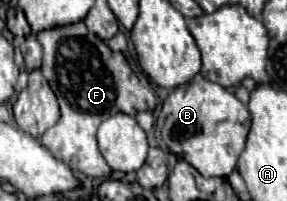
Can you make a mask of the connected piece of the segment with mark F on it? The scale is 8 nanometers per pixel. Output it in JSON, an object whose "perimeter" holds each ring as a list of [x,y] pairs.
{"perimeter":[[[84,22],[44,30],[36,38],[44,48],[40,70],[58,96],[62,112],[58,124],[42,134],[42,144],[56,158],[62,158],[72,170],[84,172],[92,178],[106,178],[112,170],[102,158],[96,144],[98,126],[118,112],[126,112],[130,116],[136,116],[144,110],[154,112],[156,96],[150,88],[144,88],[140,84],[138,76],[130,70],[124,54],[112,52],[104,40],[94,36],[86,28]]]}

